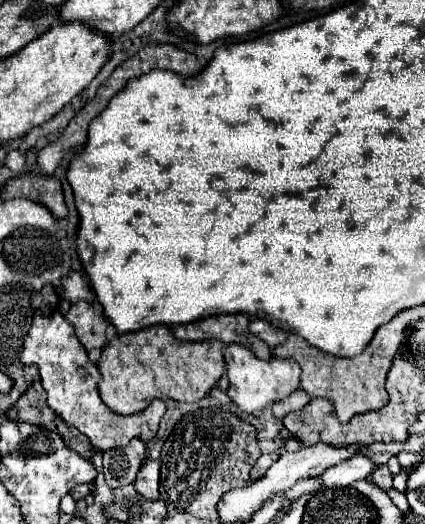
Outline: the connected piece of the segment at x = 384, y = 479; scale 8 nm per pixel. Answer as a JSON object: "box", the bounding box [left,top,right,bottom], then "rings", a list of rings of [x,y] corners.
{"box":[372,468,392,490],"rings":[[[378,468],[374,474],[372,474],[372,478],[374,478],[374,482],[380,486],[380,488],[384,488],[384,490],[390,490],[392,488],[392,476],[390,476],[390,472],[388,472],[388,468]]]}

